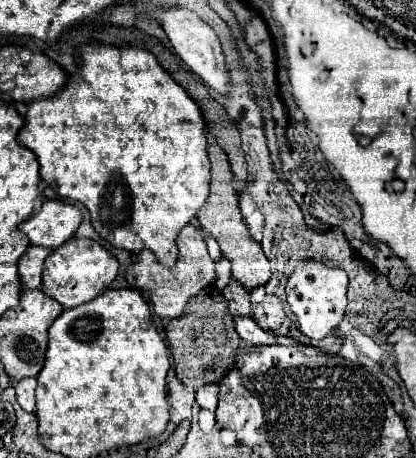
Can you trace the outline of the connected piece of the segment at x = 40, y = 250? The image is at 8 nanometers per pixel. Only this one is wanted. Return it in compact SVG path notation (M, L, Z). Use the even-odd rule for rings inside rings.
M29 247L25 257L19 263L19 277L25 289L37 289L41 287L41 271L43 271L43 261L51 255L53 251L47 247Z

